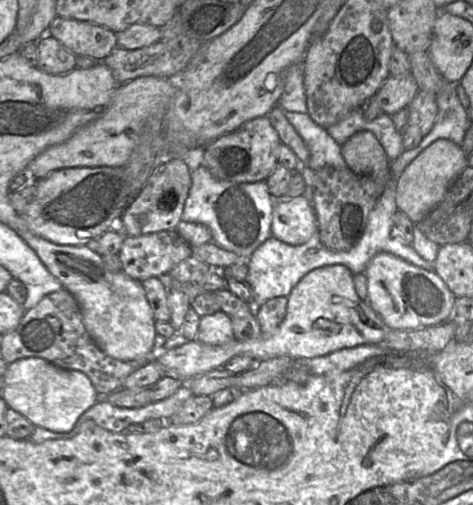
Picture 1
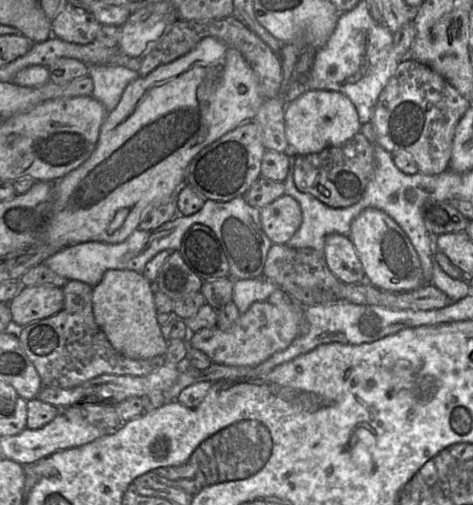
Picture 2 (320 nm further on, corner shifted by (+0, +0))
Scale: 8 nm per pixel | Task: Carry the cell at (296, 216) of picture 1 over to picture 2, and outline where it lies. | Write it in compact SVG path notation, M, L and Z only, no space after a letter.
M285 193L260 209L260 220L272 244L287 244L301 225L302 212L299 203Z

